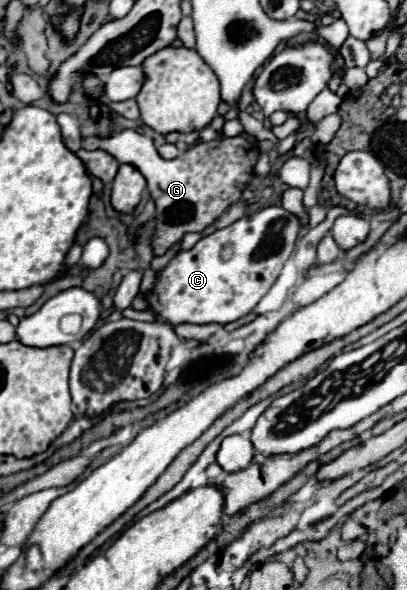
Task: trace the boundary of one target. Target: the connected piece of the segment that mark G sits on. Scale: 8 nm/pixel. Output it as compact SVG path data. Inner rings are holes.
M58 114L56 116L64 144L78 152L80 148L86 150L106 150L112 154L120 164L132 164L136 166L146 182L150 196L156 202L156 234L152 240L154 254L162 256L174 242L182 240L186 232L202 232L206 226L218 220L218 216L238 202L242 198L242 190L248 186L250 176L254 172L254 166L258 162L256 152L260 156L260 150L256 148L256 138L250 134L240 134L236 138L220 136L212 142L202 142L192 146L188 152L176 156L174 160L160 158L154 142L150 136L140 134L132 128L112 130L106 136L86 136L82 134L82 124L72 114Z

